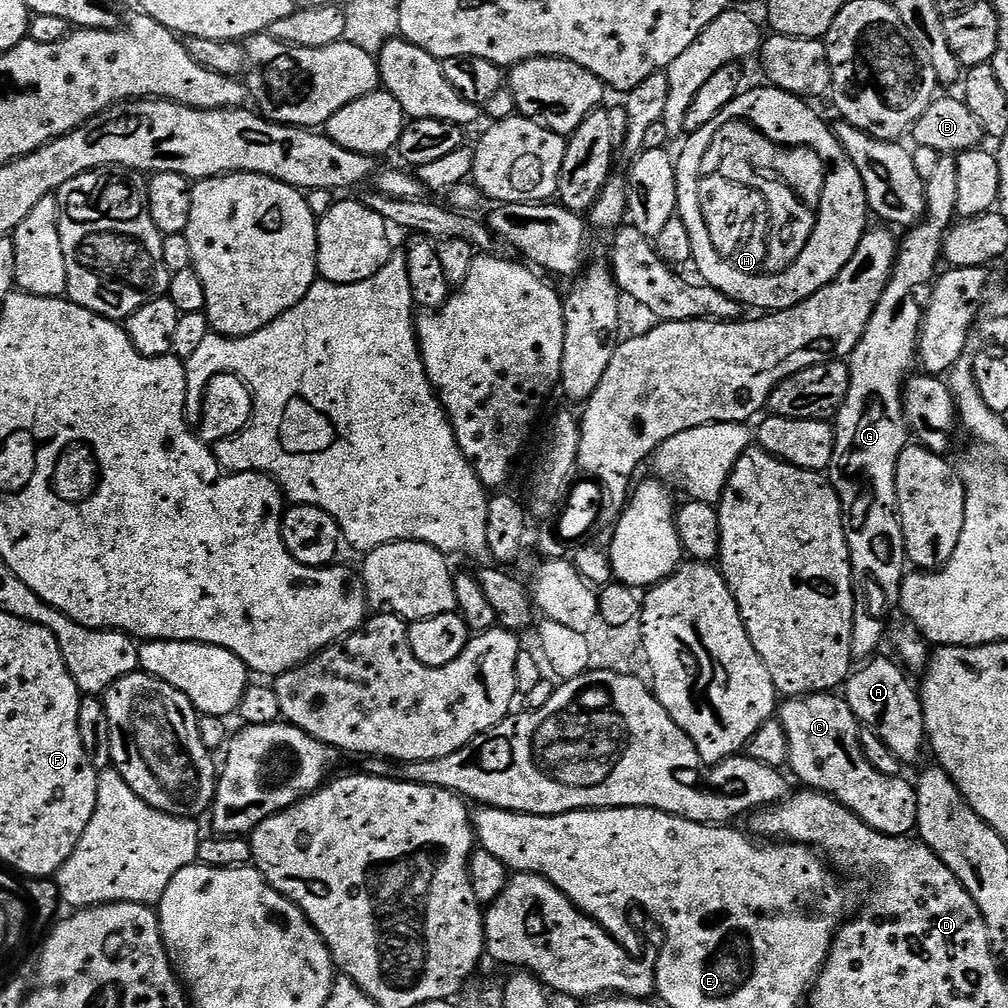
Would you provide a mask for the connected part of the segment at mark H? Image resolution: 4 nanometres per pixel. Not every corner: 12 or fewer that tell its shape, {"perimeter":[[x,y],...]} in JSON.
{"perimeter":[[763,86],[683,141],[699,279],[793,308],[870,224],[807,99]]}

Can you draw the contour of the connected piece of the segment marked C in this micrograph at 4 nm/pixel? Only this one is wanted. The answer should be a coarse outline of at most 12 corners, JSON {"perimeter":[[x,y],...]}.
{"perimeter":[[843,695],[785,699],[787,767],[887,836],[915,787],[878,774]]}

